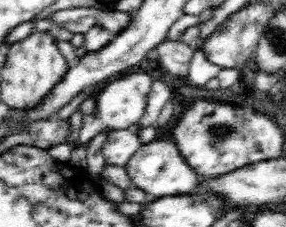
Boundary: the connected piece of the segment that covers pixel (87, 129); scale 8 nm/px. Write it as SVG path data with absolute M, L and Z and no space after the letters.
M142 71L130 73L128 77L122 77L122 79L116 79L116 81L108 83L104 87L104 91L98 95L96 113L83 117L84 125L79 127L74 143L70 143L72 149L86 145L92 137L98 136L104 127L109 127L112 130L127 129L130 125L137 124L146 111L147 99L151 88L152 77L148 73L142 73Z

